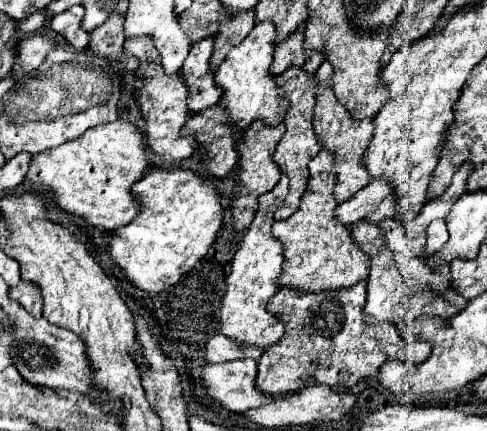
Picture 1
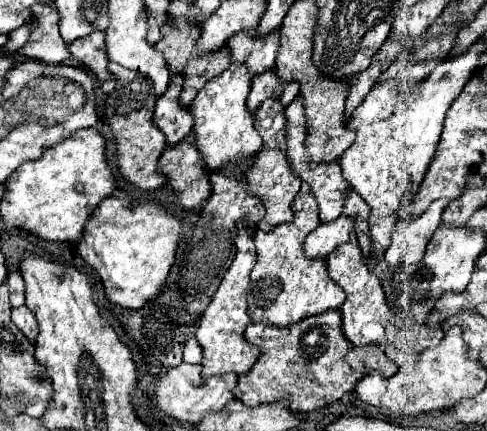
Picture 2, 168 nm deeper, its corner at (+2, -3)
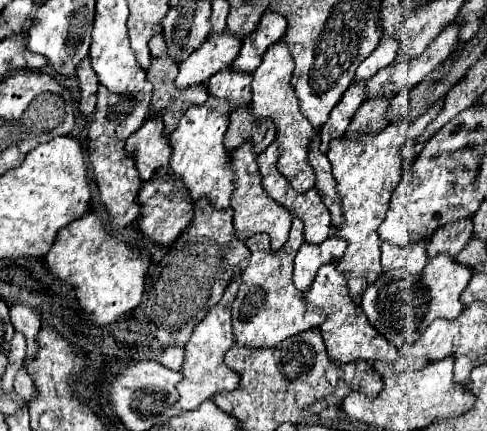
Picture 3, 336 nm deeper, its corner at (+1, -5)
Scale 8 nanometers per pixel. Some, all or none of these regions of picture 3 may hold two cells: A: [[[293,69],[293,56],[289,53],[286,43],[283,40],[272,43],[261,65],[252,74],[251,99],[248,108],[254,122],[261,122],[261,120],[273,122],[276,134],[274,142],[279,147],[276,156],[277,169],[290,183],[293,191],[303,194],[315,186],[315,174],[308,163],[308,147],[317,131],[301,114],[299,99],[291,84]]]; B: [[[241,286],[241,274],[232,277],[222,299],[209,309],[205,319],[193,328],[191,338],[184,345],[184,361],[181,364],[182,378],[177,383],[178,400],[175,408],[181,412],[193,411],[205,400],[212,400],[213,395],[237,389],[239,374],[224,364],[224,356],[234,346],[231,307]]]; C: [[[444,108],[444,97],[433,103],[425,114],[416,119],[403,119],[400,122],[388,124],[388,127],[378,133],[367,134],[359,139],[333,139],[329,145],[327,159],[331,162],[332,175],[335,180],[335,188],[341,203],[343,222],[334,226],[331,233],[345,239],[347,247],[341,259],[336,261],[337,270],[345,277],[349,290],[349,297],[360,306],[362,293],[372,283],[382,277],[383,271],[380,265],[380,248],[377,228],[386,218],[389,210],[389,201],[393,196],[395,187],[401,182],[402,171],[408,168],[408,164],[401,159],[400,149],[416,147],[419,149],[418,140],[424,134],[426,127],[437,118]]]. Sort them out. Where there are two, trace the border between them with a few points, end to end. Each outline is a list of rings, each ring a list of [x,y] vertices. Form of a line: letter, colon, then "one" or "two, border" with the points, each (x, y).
A: one
B: one
C: one

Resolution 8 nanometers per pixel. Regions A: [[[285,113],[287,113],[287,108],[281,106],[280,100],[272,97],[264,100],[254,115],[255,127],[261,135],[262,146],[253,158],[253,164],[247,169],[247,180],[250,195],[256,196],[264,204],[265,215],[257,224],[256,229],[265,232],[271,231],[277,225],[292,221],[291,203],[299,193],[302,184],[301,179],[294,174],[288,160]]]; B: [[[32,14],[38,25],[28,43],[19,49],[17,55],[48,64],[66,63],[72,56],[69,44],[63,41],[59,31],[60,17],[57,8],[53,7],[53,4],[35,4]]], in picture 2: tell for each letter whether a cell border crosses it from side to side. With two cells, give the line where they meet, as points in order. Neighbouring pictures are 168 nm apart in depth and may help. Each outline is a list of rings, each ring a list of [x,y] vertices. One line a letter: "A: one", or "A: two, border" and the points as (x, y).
A: one
B: one

